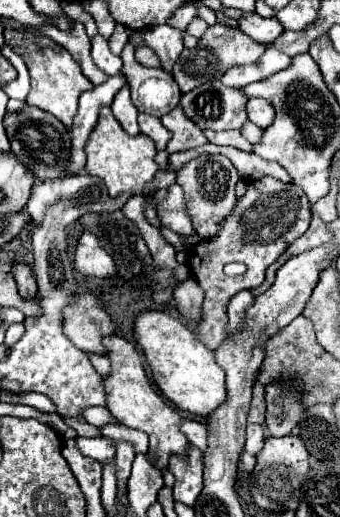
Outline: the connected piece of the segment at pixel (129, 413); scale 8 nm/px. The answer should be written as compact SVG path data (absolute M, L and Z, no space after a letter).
M117 335L117 337L109 337L109 341L105 341L105 347L109 351L107 357L113 365L113 377L103 379L105 387L107 387L107 409L125 427L139 429L149 435L149 451L147 453L153 457L151 465L157 467L159 471L165 471L171 455L185 455L189 449L189 441L181 433L183 419L153 389L149 377L145 375L141 353L129 341L125 341L123 337Z

